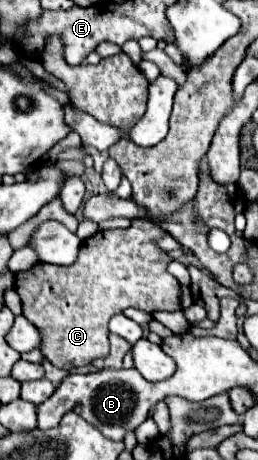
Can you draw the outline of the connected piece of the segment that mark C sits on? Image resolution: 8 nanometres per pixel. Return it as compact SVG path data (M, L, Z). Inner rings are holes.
M138 218L138 220L132 220L132 226L128 230L96 232L94 236L84 240L78 260L72 266L38 264L30 272L16 274L18 296L22 300L22 314L42 334L40 352L48 362L52 362L56 368L70 370L70 368L90 364L92 360L109 354L108 320L126 308L138 308L150 314L156 310L168 310L168 312L180 310L180 284L166 270L170 258L164 250L160 250L154 244L156 238L164 234L166 232L162 232L154 222L150 220L146 222L146 218Z

